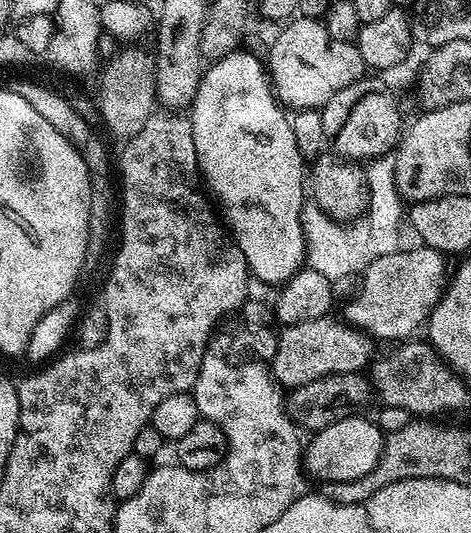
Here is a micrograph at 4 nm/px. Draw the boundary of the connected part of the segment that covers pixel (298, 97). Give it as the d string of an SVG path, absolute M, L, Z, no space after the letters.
M296 17L285 22L281 27L284 28L277 33L276 40L273 41L272 48L268 51L266 71L270 76L270 86L277 100L285 108L297 111L323 109L330 101L330 97L338 93L338 89L346 89L346 85L365 78L366 68L362 61L362 53L358 53L355 42L332 37L319 18Z

